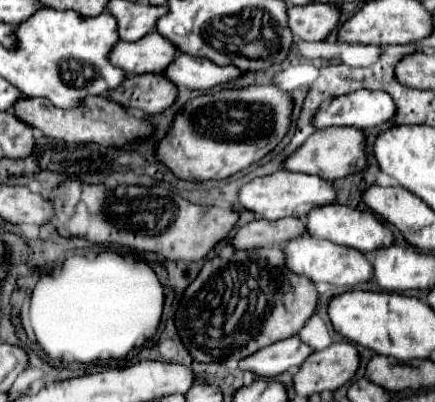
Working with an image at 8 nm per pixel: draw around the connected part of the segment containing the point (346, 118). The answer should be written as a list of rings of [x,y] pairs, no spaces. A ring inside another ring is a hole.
[[[354,91],[326,103],[318,109],[314,125],[318,129],[332,125],[354,125],[354,127],[378,127],[388,123],[396,115],[396,103],[386,91]]]

